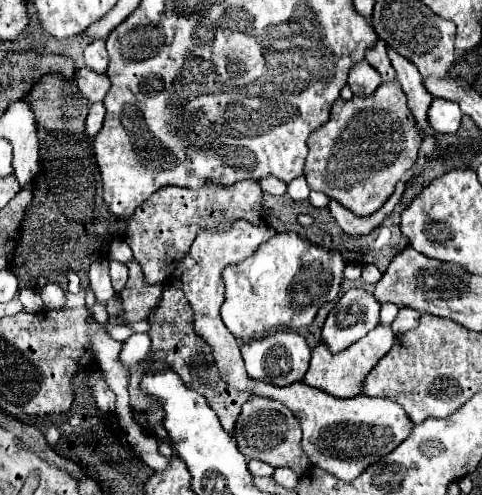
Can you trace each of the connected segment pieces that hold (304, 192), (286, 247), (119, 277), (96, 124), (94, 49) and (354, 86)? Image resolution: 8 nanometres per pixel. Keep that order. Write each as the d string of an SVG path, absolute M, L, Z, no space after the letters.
M298 177L294 181L288 183L288 193L294 197L294 199L308 199L310 195L310 189L306 185L306 179L304 177Z
M292 231L276 233L248 259L224 269L226 299L220 309L222 321L240 341L266 337L266 333L278 329L296 331L306 327L322 305L338 297L344 267L346 263L338 251L312 245Z
M108 259L108 265L110 265L110 279L112 279L112 287L116 289L116 293L122 291L122 285L126 285L126 279L128 279L128 269L124 263L120 261L114 261L114 259Z
M94 103L94 105L90 107L88 119L86 119L86 135L88 135L88 137L94 137L94 135L96 135L96 133L102 129L104 115L106 115L104 103Z
M98 39L90 43L84 51L84 61L86 61L86 67L94 69L96 73L106 73L106 67L110 63L110 57L106 53L106 41Z
M366 59L352 65L348 85L354 95L372 95L380 83L382 83L380 73Z

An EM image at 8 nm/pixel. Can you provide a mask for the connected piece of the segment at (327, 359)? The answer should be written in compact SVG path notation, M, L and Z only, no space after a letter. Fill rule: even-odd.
M378 325L366 337L362 337L360 341L356 341L354 345L350 345L348 349L344 349L340 353L330 353L326 343L318 343L312 349L310 369L306 371L302 381L306 385L316 387L316 389L320 389L320 391L324 391L328 395L338 397L338 399L350 399L350 397L362 395L362 383L364 383L366 375L390 351L392 343L394 343L394 333L392 333L392 329L388 325Z

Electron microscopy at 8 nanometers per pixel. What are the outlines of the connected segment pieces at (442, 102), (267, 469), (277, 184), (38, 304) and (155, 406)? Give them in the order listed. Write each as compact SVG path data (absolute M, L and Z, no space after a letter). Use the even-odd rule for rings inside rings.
M434 99L428 109L428 123L436 133L456 133L460 127L462 111L456 103L446 99Z
M258 459L250 461L248 469L250 469L250 473L252 473L254 477L262 477L262 475L272 475L272 473L274 473L274 467L270 467L268 463L264 463L264 461L258 461Z
M273 176L261 179L259 184L263 192L272 195L282 196L287 191L287 184Z
M22 289L18 299L22 301L22 305L26 307L26 311L30 313L36 313L36 311L42 311L44 309L44 301L40 297L38 291L28 291L28 289Z
M140 367L134 369L130 373L130 405L134 409L134 419L136 423L148 431L150 435L166 441L168 433L164 429L164 411L162 411L162 403L148 395L146 391L140 389L140 381L142 381L142 373L150 371L150 367Z

